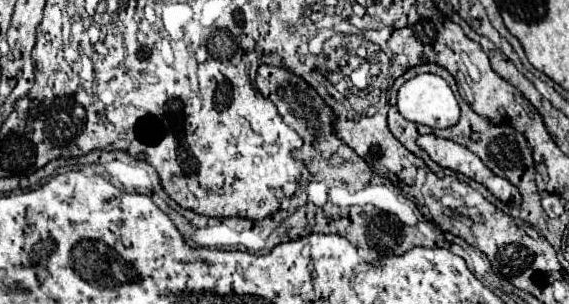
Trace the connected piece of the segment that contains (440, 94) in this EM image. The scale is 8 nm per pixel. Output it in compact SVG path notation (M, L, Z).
M420 73L414 79L406 81L398 91L398 109L404 119L422 123L422 125L428 125L434 129L452 127L460 119L460 105L456 101L450 85L440 75L434 75L434 73Z

